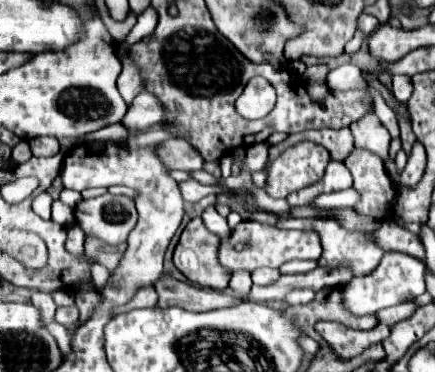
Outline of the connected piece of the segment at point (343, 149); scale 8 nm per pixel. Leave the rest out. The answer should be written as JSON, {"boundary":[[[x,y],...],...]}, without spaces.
{"boundary":[[[349,127],[339,128],[339,130],[333,130],[333,128],[321,128],[321,130],[307,130],[307,132],[299,132],[299,134],[291,134],[283,144],[277,144],[277,146],[269,146],[269,160],[265,164],[265,170],[269,166],[271,160],[275,160],[283,150],[295,146],[297,142],[305,142],[305,140],[311,140],[315,144],[321,144],[329,150],[331,158],[333,160],[345,160],[347,154],[354,148],[354,139]]]}

